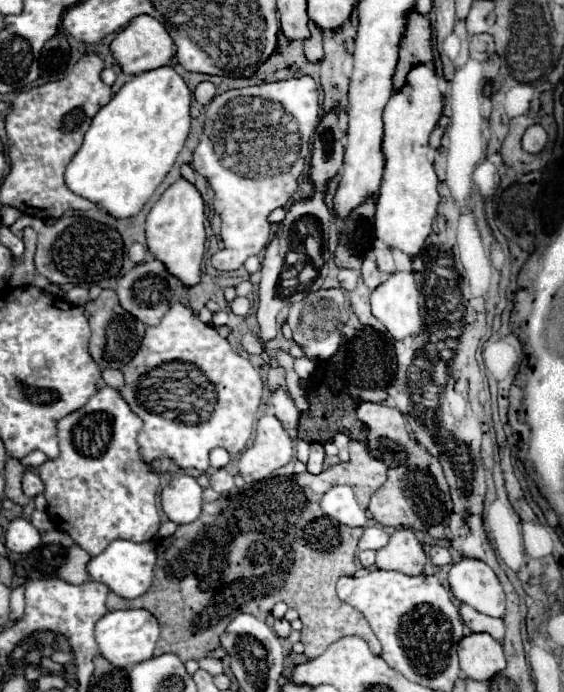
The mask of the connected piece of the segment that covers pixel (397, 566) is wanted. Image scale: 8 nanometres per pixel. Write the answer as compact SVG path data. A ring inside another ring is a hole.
M396 529L386 547L376 551L376 567L404 575L422 575L426 553L412 529Z

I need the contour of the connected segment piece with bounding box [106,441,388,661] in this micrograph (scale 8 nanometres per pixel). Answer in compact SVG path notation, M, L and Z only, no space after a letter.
M350 441L350 461L330 467L320 475L312 475L308 471L290 477L270 477L256 485L244 487L236 493L220 497L212 503L204 503L200 517L194 523L178 525L176 533L162 539L156 547L158 561L154 567L154 581L150 589L132 599L124 601L122 597L110 593L106 599L108 611L118 609L146 609L150 611L160 625L160 639L156 645L156 655L174 653L182 661L194 659L200 661L204 657L222 659L226 651L220 647L220 635L224 633L230 619L240 613L250 613L258 619L266 619L274 603L284 601L288 607L296 609L302 621L302 643L304 655L314 659L326 651L330 643L344 635L360 635L372 651L380 653L380 641L372 633L368 621L360 611L342 603L336 595L336 579L342 575L356 573L356 551L362 529L342 527L338 523L330 523L324 511L320 509L320 499L334 485L348 485L354 489L356 499L360 499L362 507L368 507L372 493L386 481L388 465L380 459L374 459L368 447L360 441Z

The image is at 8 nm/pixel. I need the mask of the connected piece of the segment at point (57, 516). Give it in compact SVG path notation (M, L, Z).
M104 387L100 389L82 409L74 411L72 415L66 415L64 419L60 419L58 423L58 443L60 443L60 455L56 461L46 461L44 465L38 467L38 475L40 479L44 481L44 497L48 501L48 517L50 521L54 523L56 529L60 531L66 531L84 551L88 551L92 557L94 555L100 555L108 543L116 541L116 539L126 539L126 541L134 541L134 543L142 543L142 541L150 541L156 537L158 533L158 527L160 527L160 517L158 517L158 509L156 509L156 491L158 491L158 485L160 485L160 477L156 473L150 471L150 465L144 463L140 459L140 453L138 453L138 443L136 443L136 437L138 437L138 431L142 427L142 421L136 413L132 413L132 409L128 407L128 403L124 403L124 399L120 399L120 393L112 387Z

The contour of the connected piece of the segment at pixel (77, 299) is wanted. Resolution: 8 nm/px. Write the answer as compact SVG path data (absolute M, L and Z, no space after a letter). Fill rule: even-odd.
M76 285L72 289L68 289L66 293L66 301L72 301L72 305L80 305L88 300L88 288L84 285Z

